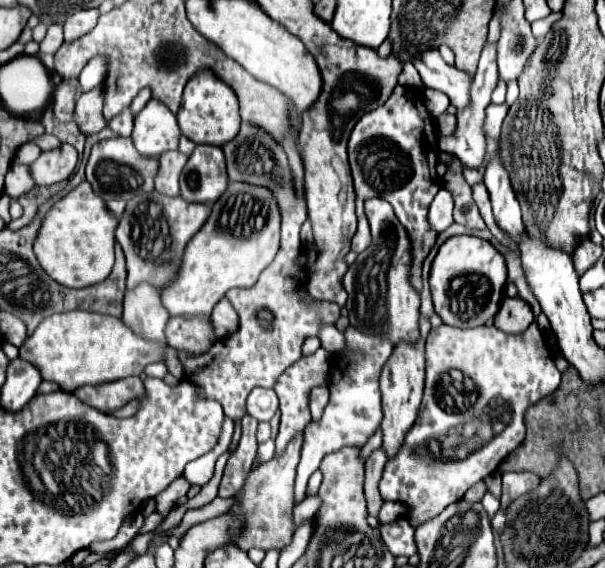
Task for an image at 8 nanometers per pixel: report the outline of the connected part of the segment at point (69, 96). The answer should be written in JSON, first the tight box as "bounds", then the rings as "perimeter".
{"bounds":[52,79,78,123],"perimeter":[[[62,79],[54,91],[54,101],[52,101],[52,111],[58,121],[68,123],[74,119],[76,97],[78,97],[78,81]]]}

